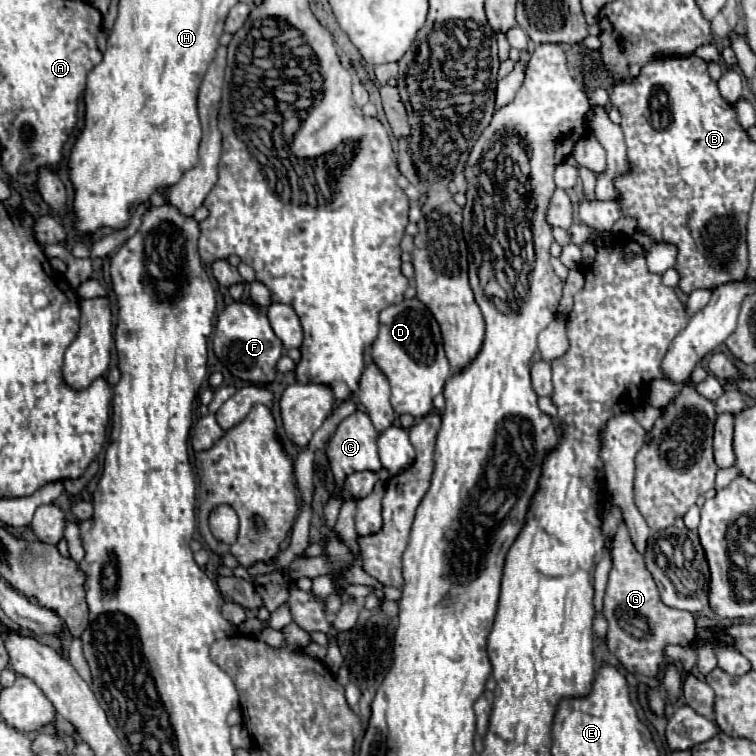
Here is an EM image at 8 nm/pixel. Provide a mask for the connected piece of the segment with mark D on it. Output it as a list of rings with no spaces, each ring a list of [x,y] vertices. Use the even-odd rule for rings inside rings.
[[[418,298],[402,300],[400,304],[392,304],[380,312],[380,330],[370,356],[390,382],[390,402],[398,416],[412,414],[414,418],[422,418],[430,414],[434,396],[444,390],[444,384],[452,374],[442,348],[438,322]]]

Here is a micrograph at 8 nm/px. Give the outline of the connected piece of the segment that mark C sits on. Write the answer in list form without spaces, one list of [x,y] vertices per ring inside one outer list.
[[[356,410],[354,414],[350,414],[348,418],[344,418],[344,420],[338,424],[336,432],[330,436],[328,446],[326,446],[326,456],[328,456],[330,470],[332,470],[334,476],[335,494],[333,494],[332,498],[328,501],[324,510],[324,523],[328,528],[334,527],[343,504],[343,500],[341,496],[338,496],[339,493],[337,490],[341,488],[345,477],[348,476],[348,474],[352,474],[352,472],[364,472],[364,470],[378,472],[378,470],[382,468],[380,458],[378,458],[378,450],[376,450],[376,440],[378,440],[378,432],[374,430],[374,426],[372,426],[368,414],[362,412],[362,410]]]

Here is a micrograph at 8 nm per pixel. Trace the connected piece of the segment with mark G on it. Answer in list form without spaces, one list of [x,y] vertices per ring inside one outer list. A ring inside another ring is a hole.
[[[620,524],[618,532],[616,532],[616,540],[612,544],[608,544],[612,548],[612,570],[610,570],[610,582],[606,588],[606,596],[604,596],[604,616],[608,620],[608,648],[610,652],[624,664],[624,668],[632,674],[644,674],[644,676],[658,676],[662,672],[662,668],[666,666],[666,656],[664,650],[666,646],[674,644],[674,646],[692,646],[696,640],[696,626],[694,626],[694,616],[690,612],[684,610],[676,610],[670,608],[666,604],[662,604],[660,596],[658,596],[658,588],[650,576],[650,572],[644,566],[644,558],[636,552],[628,528],[624,524]]]

